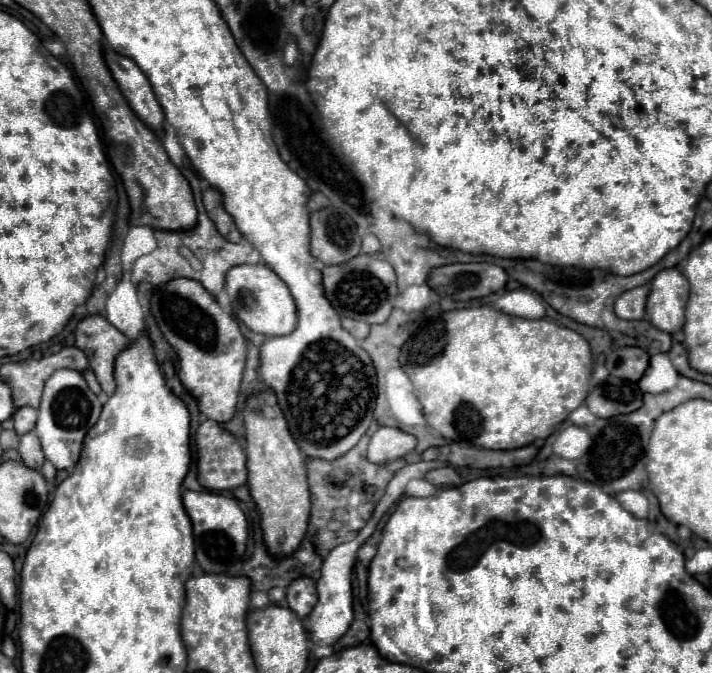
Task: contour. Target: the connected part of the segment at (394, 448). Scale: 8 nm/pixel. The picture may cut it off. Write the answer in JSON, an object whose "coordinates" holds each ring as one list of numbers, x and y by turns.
{"coordinates":[[379,427,375,435,371,437,367,459,371,463,387,463,401,459,409,451,413,451,417,445,415,435,405,433,397,427]]}

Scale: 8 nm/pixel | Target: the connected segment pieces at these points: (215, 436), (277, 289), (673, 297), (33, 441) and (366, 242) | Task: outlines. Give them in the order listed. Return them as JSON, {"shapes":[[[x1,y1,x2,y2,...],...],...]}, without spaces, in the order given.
{"shapes":[[[205,421,199,425,197,435,197,459,199,459,199,483,209,491,233,491,247,481,245,455,237,443,237,437,225,431,217,421]],[[255,263,255,265,233,267,227,273,225,291,229,293,235,317,239,317,251,331,267,337,279,337,279,335,289,335,295,329,297,325,295,301,287,285,267,265]],[[663,269,649,283,647,319,661,331,677,333,685,323,685,303,689,297,687,277,677,269]],[[29,431,29,433,21,435,17,451,19,451,23,463,27,463,27,467,35,467,37,471,41,469,41,465,45,461,45,455,43,455,43,449,41,449,41,443,39,443,35,431]],[[365,235,365,237,363,237,363,245,361,245,361,251,363,251,363,253,375,255,379,249,381,249,381,245,379,245,379,239,377,239,375,235]]]}

